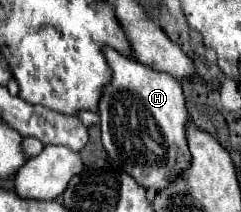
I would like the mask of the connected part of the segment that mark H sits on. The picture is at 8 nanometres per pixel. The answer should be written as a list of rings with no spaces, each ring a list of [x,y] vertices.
[[[103,47],[103,55],[111,69],[111,81],[101,91],[99,117],[101,139],[109,157],[127,171],[145,189],[163,189],[175,173],[181,173],[191,155],[185,139],[189,119],[185,97],[179,81],[167,73],[155,73],[149,65],[139,63],[111,47]]]

